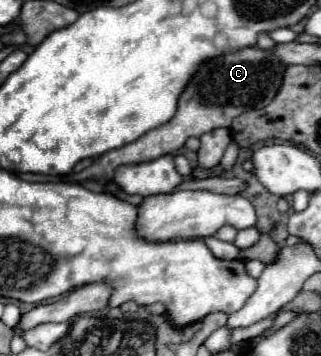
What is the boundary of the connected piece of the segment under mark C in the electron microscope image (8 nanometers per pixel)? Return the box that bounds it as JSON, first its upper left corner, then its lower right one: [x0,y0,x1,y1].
[19,47,285,185]

